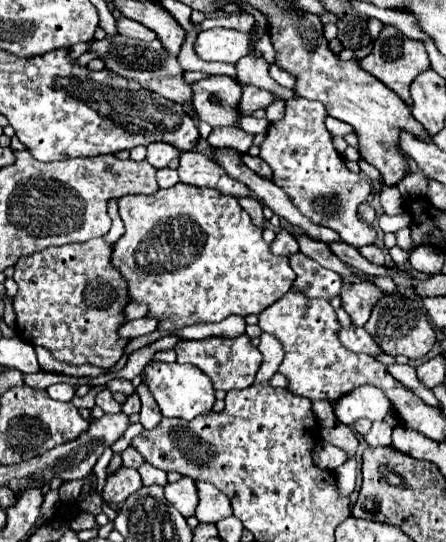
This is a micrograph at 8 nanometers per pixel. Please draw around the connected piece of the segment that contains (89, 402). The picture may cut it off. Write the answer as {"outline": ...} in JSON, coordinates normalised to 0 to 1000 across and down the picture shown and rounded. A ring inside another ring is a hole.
{"outline":[[[222,712],[222,716],[213,716],[213,720],[204,720],[195,731],[186,731],[186,734],[177,734],[177,731],[168,731],[159,738],[159,744],[173,753],[209,753],[213,749],[213,727],[222,723],[222,720],[231,720],[235,712]]]}

